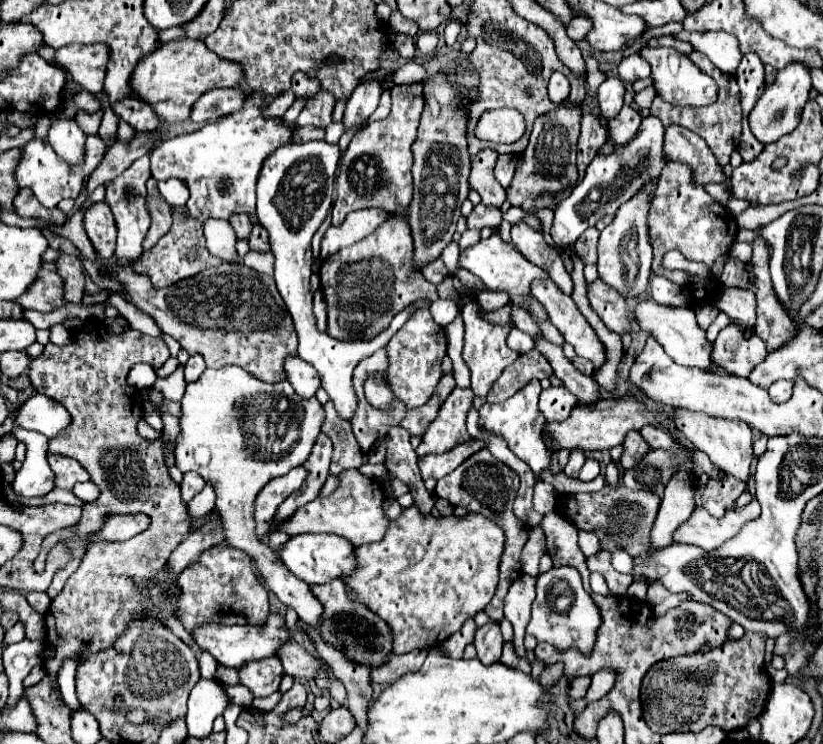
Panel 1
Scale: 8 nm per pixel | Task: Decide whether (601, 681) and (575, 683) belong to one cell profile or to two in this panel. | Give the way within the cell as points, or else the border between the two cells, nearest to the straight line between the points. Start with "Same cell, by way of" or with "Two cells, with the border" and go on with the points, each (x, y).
Two cells, with the border (584, 699), (585, 695), (587, 695), (589, 687), (591, 686), (592, 678)

